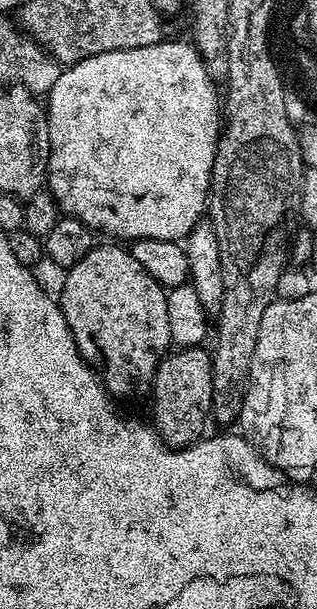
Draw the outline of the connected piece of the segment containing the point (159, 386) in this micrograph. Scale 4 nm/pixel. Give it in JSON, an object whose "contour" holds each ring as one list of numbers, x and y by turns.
{"contour":[[185,346,165,354,160,359,152,381,151,398,151,421,164,445,169,448,192,445,205,433,204,421,207,423,212,413,211,353,207,349,204,351,200,346]]}

